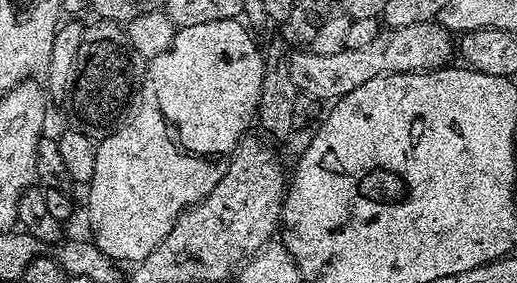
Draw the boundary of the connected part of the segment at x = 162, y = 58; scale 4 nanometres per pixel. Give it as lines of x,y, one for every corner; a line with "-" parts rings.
238,18
210,20
208,24
192,24
191,26
181,27
175,33
174,43
170,45
170,50
149,59
144,70
140,97
137,99
136,109
133,111
133,114
135,113
134,119
130,123
127,121
125,124
119,125
117,129
105,135
97,143
96,172
92,172
92,180
88,183
90,199
87,200
86,206
90,209
90,230
94,233
92,241
95,246
100,248
100,252
104,252
104,256
108,256
115,264
143,262
148,256
148,252
152,252
152,248
156,248
156,244
160,244
160,240
164,240
164,236
168,236
168,232
172,232
172,224
176,224
176,220
182,213
197,204
201,198
206,198
208,192
212,192
212,188
216,188
216,184
224,176
230,158
234,155
235,148
249,131
246,129
249,128
250,121
252,123
255,121
258,113
258,102
261,99
261,82
264,80
265,72
264,54
260,46
258,50
257,44
254,43
254,38
249,32
251,33

